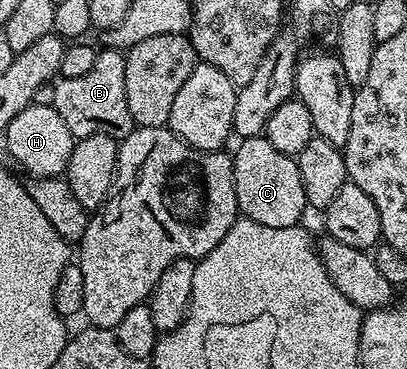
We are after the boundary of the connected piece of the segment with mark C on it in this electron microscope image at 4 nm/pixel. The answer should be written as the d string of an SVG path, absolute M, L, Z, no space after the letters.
M243 138L236 143L237 151L232 151L233 179L235 180L235 196L237 209L244 217L255 220L255 224L267 224L267 228L291 228L302 221L307 203L303 190L303 176L299 176L297 159L292 154L279 152L275 144L264 138Z

